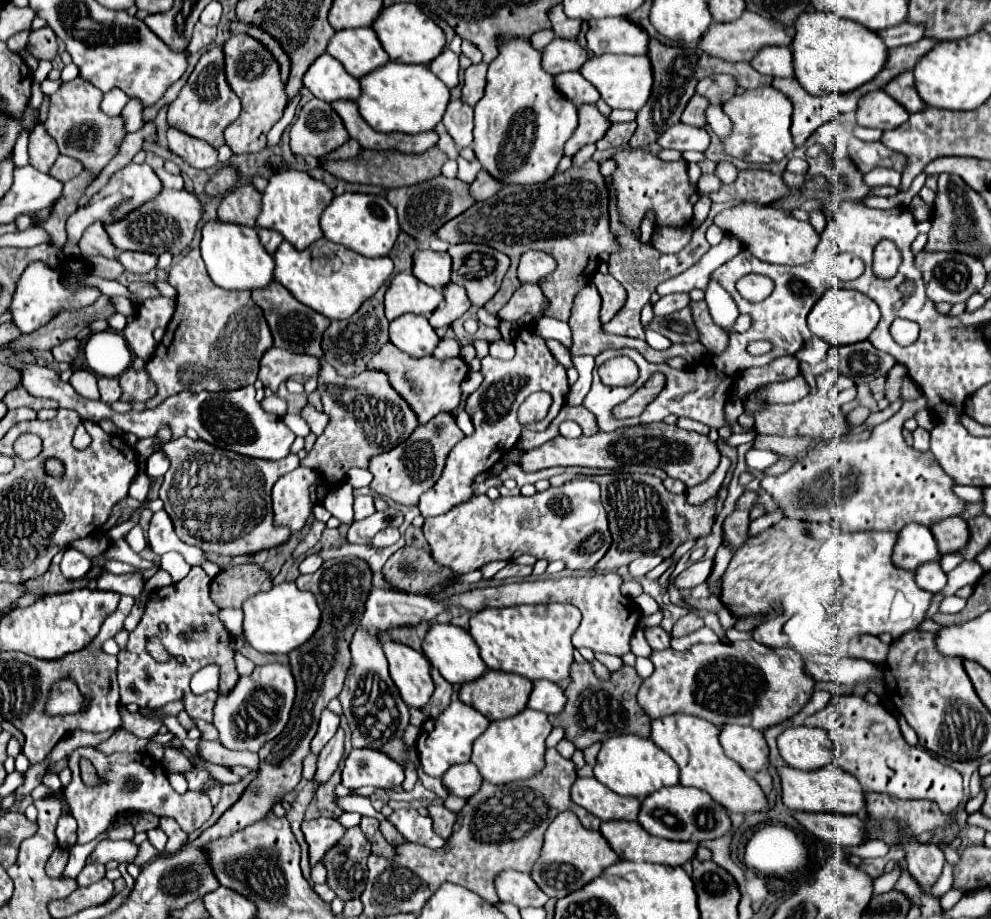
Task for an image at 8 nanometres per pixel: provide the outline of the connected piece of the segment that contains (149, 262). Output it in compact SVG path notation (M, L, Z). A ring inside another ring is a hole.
M122 252L118 260L124 264L128 272L136 272L136 274L146 274L154 270L158 264L158 256L148 252Z

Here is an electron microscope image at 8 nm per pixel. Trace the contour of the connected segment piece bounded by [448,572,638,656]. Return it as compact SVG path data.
M616 572L604 574L590 574L582 578L556 578L556 580L534 580L534 582L510 582L494 588L476 588L460 596L448 598L450 604L464 606L470 612L480 612L484 608L500 608L500 606L514 606L514 604L550 604L550 602L570 602L582 613L582 620L574 636L574 648L590 648L594 652L624 656L630 652L630 636L638 626L638 620L628 620L634 602L620 592L622 578Z

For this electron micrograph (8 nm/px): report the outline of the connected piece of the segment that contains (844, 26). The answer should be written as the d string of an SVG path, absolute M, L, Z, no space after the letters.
M802 12L794 20L794 28L794 76L808 94L820 96L826 92L852 92L872 80L886 62L888 48L876 32L832 12Z

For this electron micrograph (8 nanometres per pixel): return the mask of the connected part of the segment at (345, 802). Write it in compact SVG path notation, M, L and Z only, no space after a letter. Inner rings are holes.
M338 796L336 804L342 812L358 812L358 814L368 814L368 816L376 816L378 820L382 820L384 816L380 812L376 812L370 804L370 800L366 796Z

